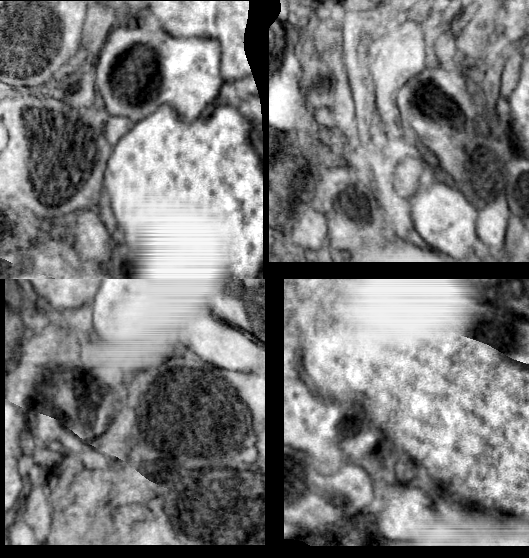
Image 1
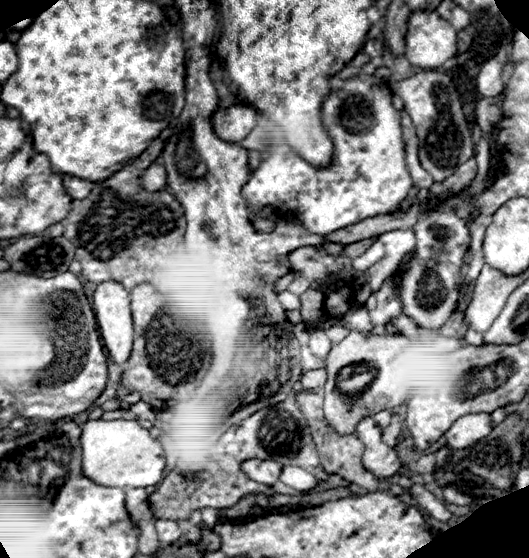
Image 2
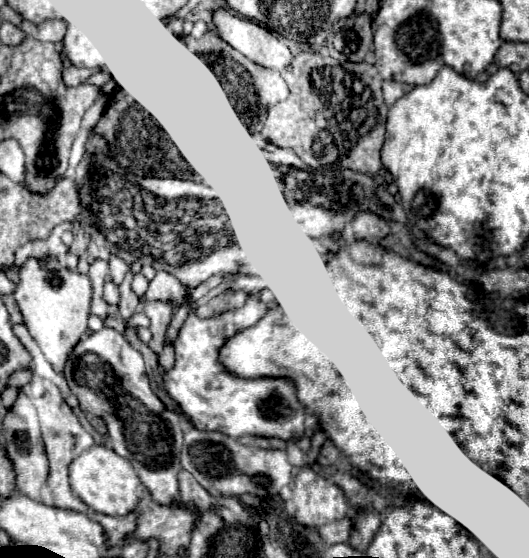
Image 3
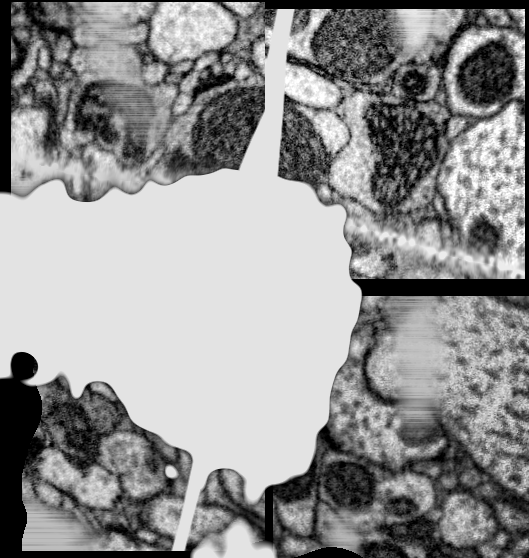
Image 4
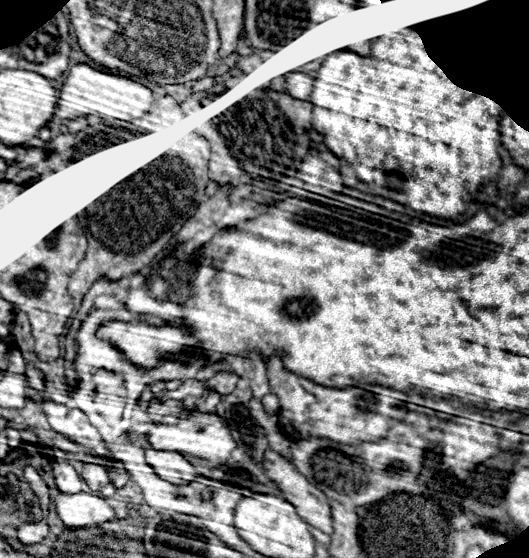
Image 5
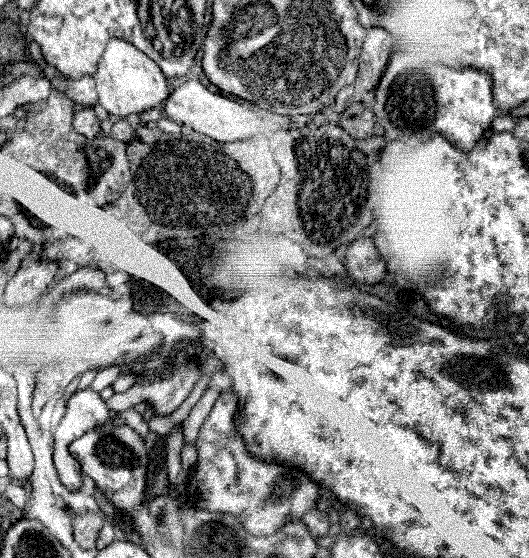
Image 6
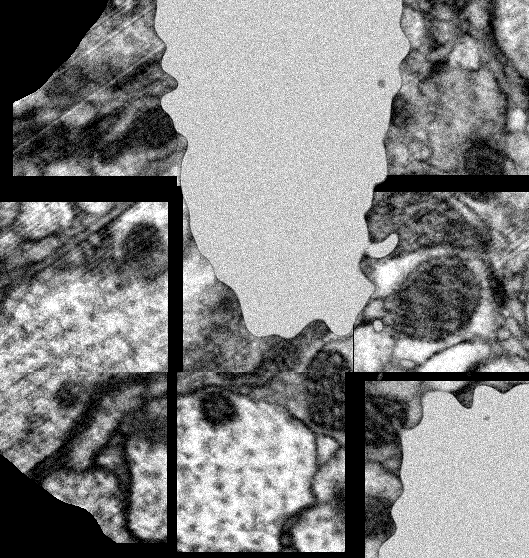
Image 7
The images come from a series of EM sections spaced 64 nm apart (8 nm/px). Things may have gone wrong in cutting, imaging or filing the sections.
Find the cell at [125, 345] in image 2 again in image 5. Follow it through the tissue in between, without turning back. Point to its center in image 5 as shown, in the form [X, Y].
[90, 90]

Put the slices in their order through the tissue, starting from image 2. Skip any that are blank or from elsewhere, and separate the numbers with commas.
2, 7, 3, 4, 1, 6, 5

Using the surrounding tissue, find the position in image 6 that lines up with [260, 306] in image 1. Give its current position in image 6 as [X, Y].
[261, 74]

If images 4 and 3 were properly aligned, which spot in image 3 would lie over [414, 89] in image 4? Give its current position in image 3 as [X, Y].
[348, 53]

